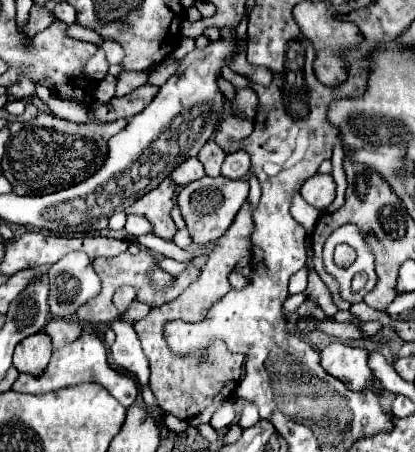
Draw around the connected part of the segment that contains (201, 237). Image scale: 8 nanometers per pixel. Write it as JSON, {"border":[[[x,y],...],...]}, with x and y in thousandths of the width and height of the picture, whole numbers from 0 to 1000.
{"border":[[[489,389],[484,398],[470,398],[441,412],[427,434],[427,456],[451,496],[460,531],[470,540],[504,540],[528,531],[542,518],[547,500],[557,500],[586,447],[595,442],[595,429],[600,429],[595,398],[547,398],[537,389],[523,389],[523,394]]]}

